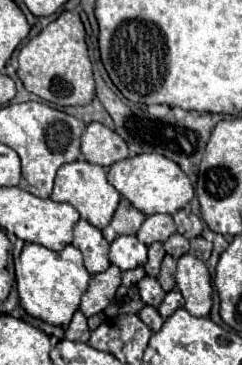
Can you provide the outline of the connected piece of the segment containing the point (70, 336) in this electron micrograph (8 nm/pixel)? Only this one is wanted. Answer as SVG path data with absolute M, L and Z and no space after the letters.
M78 310L66 330L66 340L76 340L76 342L88 342L90 338L90 330L86 324L86 316Z

